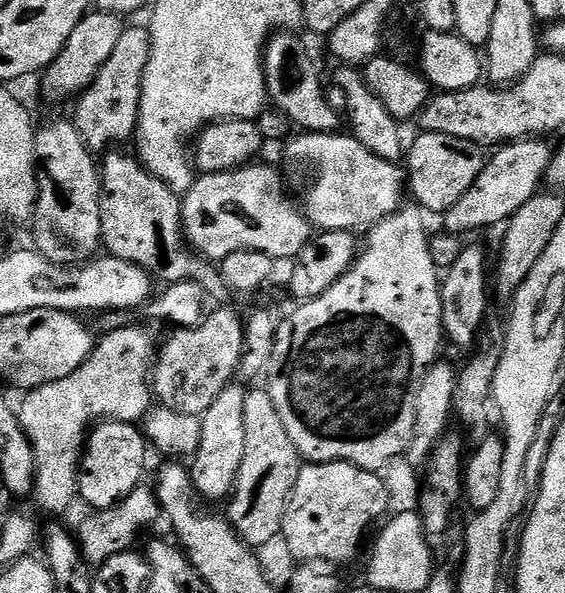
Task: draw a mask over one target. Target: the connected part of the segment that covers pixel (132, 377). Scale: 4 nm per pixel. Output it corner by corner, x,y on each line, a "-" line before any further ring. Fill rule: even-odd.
127,323
122,329
104,332
102,336
96,340
94,351
87,356
85,363
81,363
81,367
77,367
77,371
73,371
73,375
65,375
65,379
57,379
53,383
45,383
44,385
37,386
36,389
30,390
24,396
27,398
24,399
23,406
20,404
17,409
21,427
28,439
31,440
31,446
35,452
35,491
33,501
36,501
47,513
67,513
71,509
71,504
77,501
79,497
79,464
83,462
83,451
87,443
89,430
92,426
104,421
130,421
132,423
139,423
150,414
153,408
153,390
149,378
157,356
157,341
155,345
154,335
143,325

